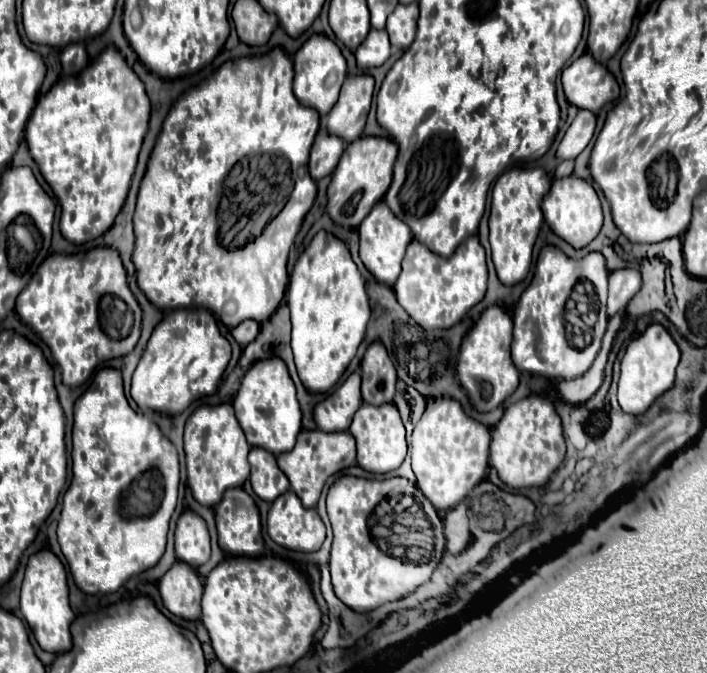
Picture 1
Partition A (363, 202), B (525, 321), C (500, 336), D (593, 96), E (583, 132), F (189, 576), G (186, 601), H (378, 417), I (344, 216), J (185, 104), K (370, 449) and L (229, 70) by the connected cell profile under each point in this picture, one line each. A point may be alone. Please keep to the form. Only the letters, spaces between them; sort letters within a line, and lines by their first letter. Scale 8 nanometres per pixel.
A I
B
C
D
E
F G
H K
J L

